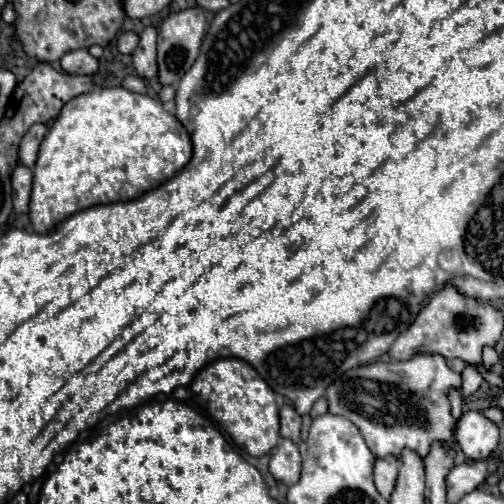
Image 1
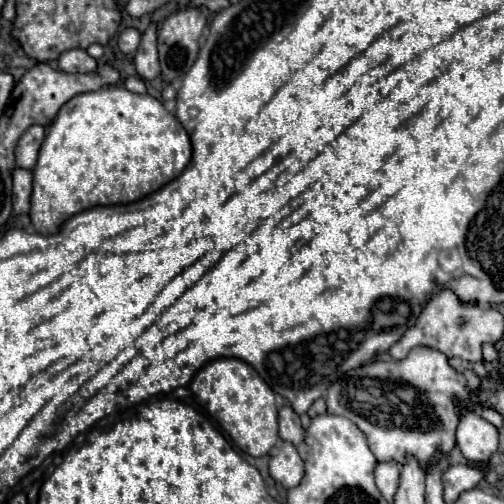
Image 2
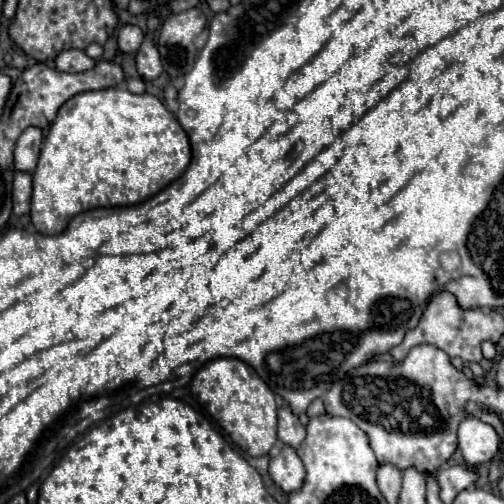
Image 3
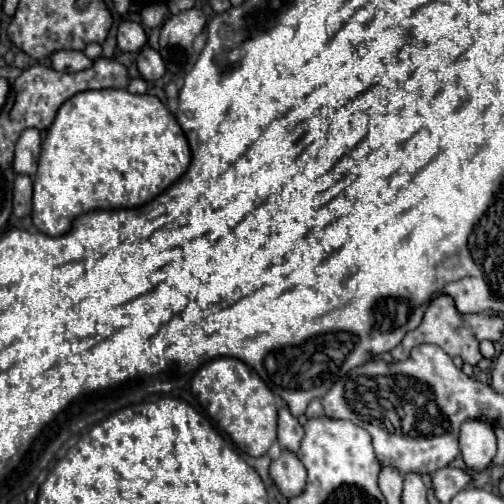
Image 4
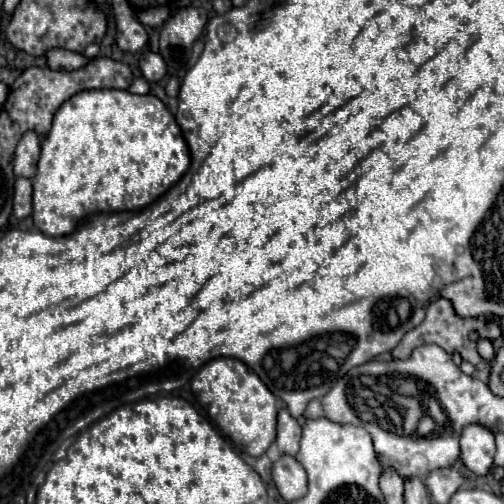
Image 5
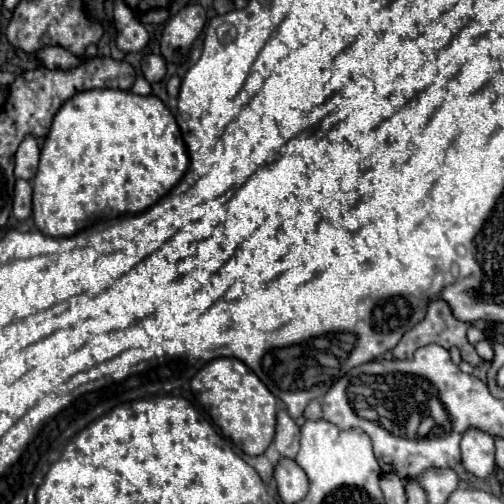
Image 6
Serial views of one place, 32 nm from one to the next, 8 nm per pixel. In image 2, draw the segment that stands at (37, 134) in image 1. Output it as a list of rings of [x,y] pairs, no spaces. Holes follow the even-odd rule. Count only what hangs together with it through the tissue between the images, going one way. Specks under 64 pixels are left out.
[[[30,126],[18,140],[16,148],[16,166],[32,170],[38,160],[38,150],[44,140],[44,128],[42,126]]]

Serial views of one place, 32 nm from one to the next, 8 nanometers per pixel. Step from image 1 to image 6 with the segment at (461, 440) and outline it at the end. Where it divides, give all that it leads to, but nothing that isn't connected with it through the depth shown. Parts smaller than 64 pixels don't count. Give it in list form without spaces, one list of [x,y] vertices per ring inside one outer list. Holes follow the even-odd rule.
[[[470,428],[464,434],[460,448],[462,448],[462,464],[470,474],[474,474],[476,478],[488,478],[494,474],[496,470],[494,438],[490,434]]]

